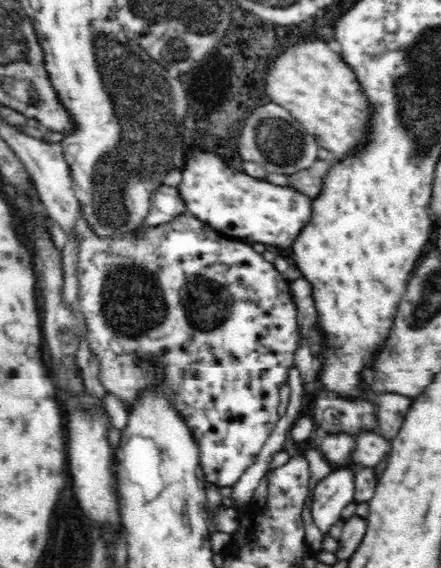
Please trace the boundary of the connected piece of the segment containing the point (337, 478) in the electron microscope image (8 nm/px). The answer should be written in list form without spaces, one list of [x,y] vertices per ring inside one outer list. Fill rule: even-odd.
[[[350,466],[336,469],[313,487],[313,520],[324,535],[341,518],[346,505],[354,502],[355,475],[350,469]]]

